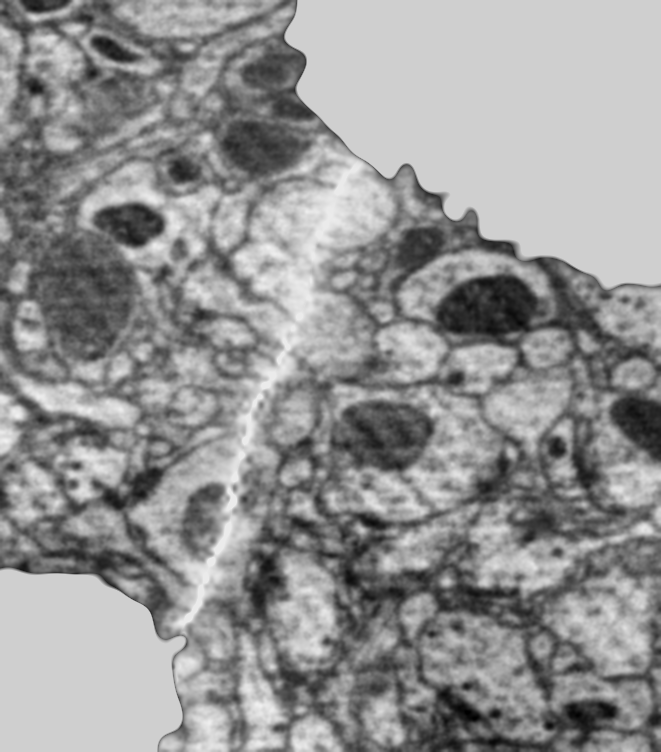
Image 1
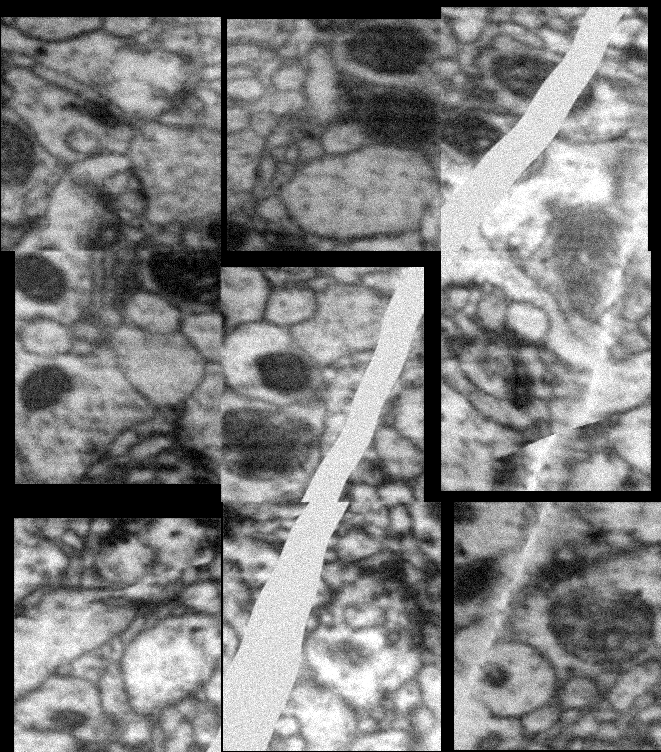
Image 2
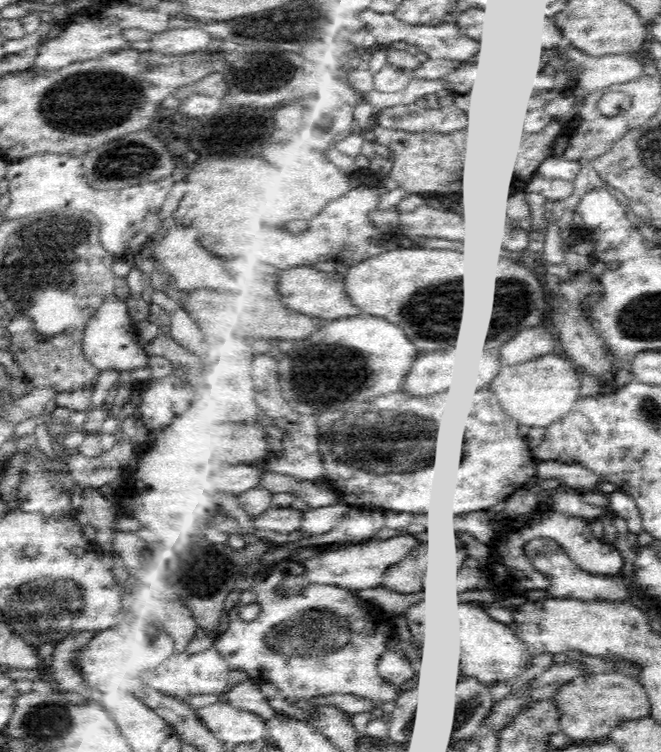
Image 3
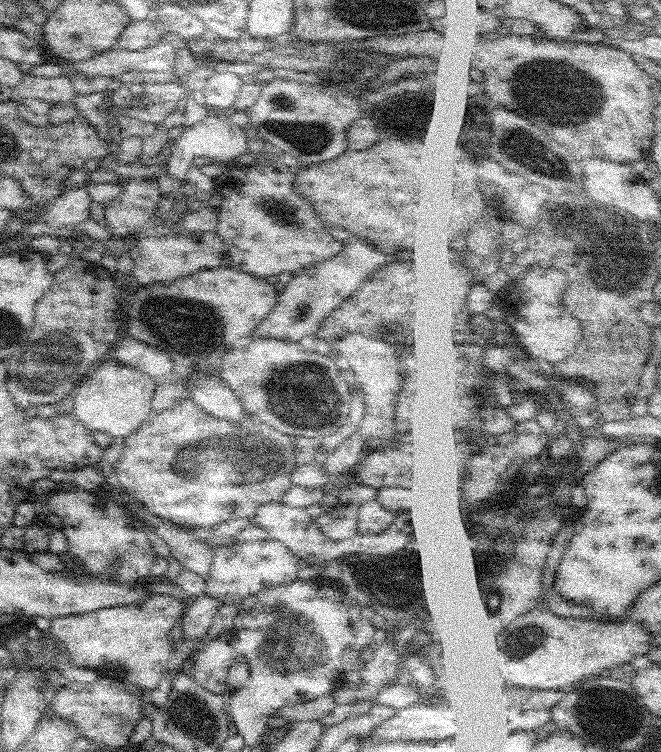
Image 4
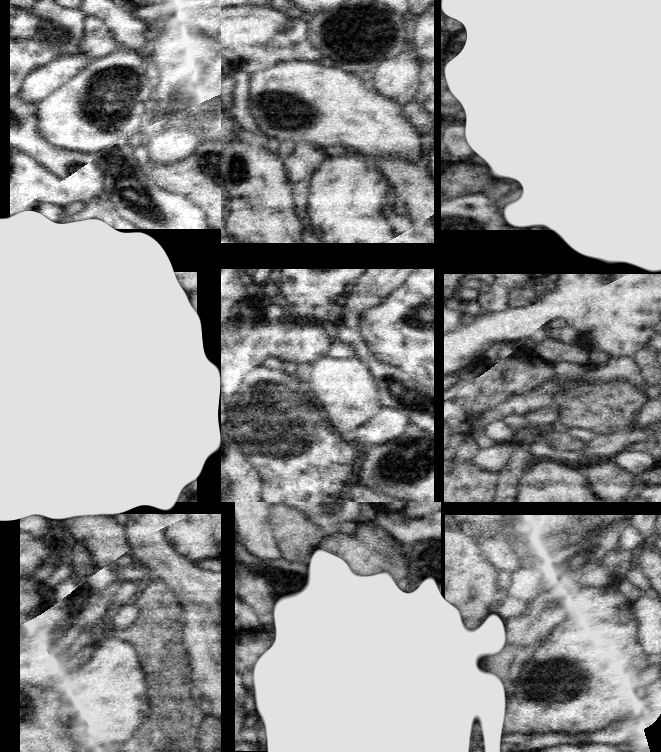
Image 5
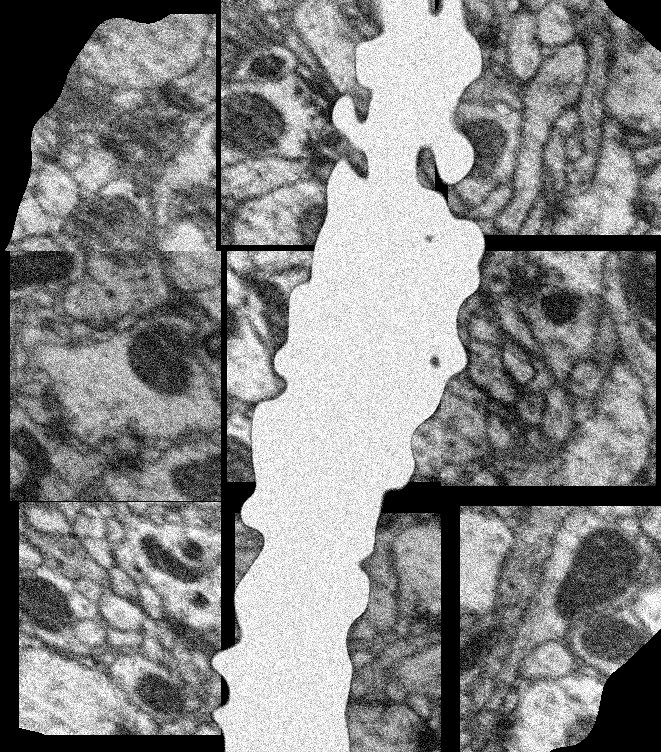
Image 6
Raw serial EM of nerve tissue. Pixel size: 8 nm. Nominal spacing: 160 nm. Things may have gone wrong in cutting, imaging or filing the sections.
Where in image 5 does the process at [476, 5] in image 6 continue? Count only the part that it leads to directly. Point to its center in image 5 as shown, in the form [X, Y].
[405, 530]

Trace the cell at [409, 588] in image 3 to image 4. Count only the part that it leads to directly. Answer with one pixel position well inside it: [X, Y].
[195, 557]

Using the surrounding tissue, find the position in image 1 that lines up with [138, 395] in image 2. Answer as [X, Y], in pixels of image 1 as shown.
[551, 424]

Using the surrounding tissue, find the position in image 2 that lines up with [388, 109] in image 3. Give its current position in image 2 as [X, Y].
[247, 109]

